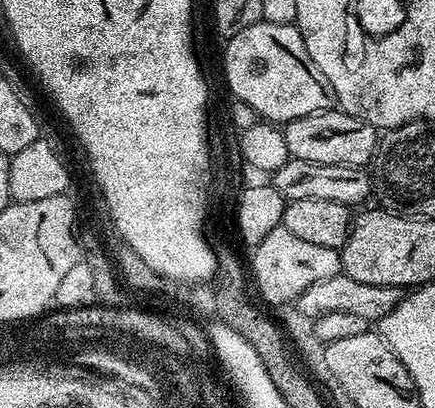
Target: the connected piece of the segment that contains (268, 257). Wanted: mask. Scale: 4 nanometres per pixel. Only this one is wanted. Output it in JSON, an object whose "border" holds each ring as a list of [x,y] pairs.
{"border":[[[284,226],[271,230],[271,234],[256,244],[252,252],[251,280],[253,276],[262,298],[269,304],[292,305],[303,294],[303,290],[307,290],[307,286],[315,286],[315,282],[327,282],[343,272],[338,249],[306,242],[296,234],[291,234],[291,230]]]}

